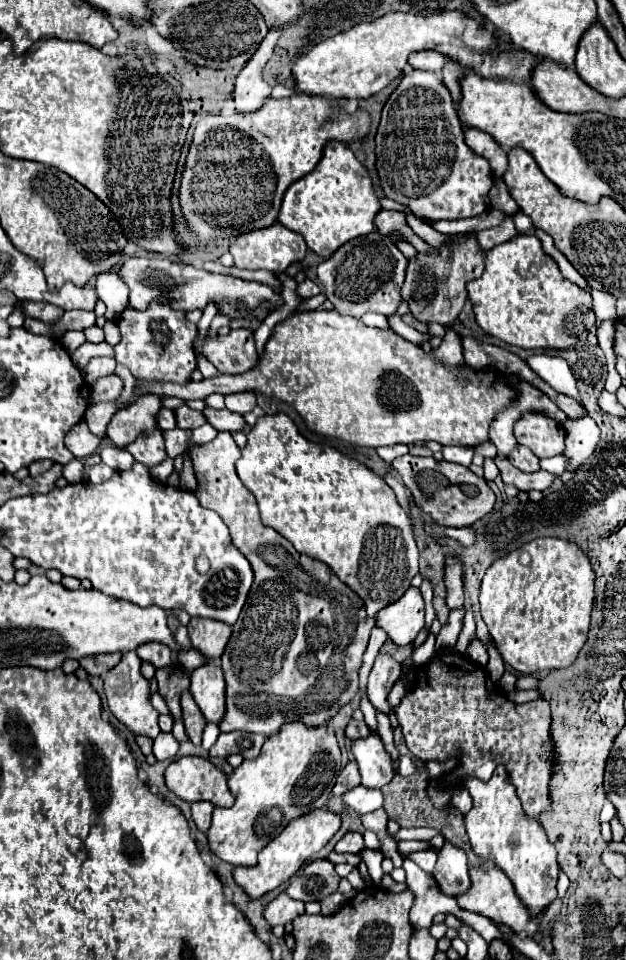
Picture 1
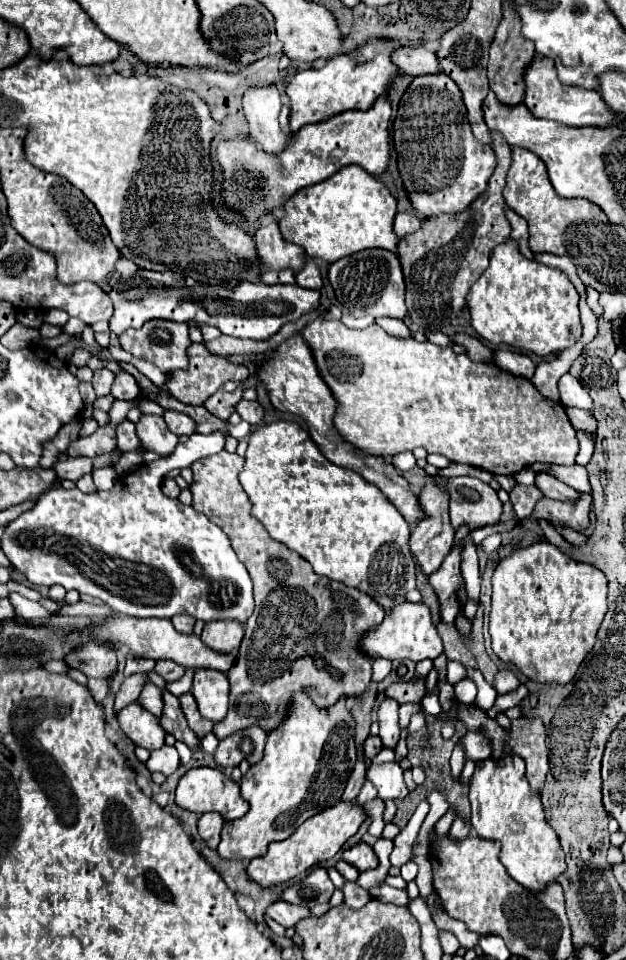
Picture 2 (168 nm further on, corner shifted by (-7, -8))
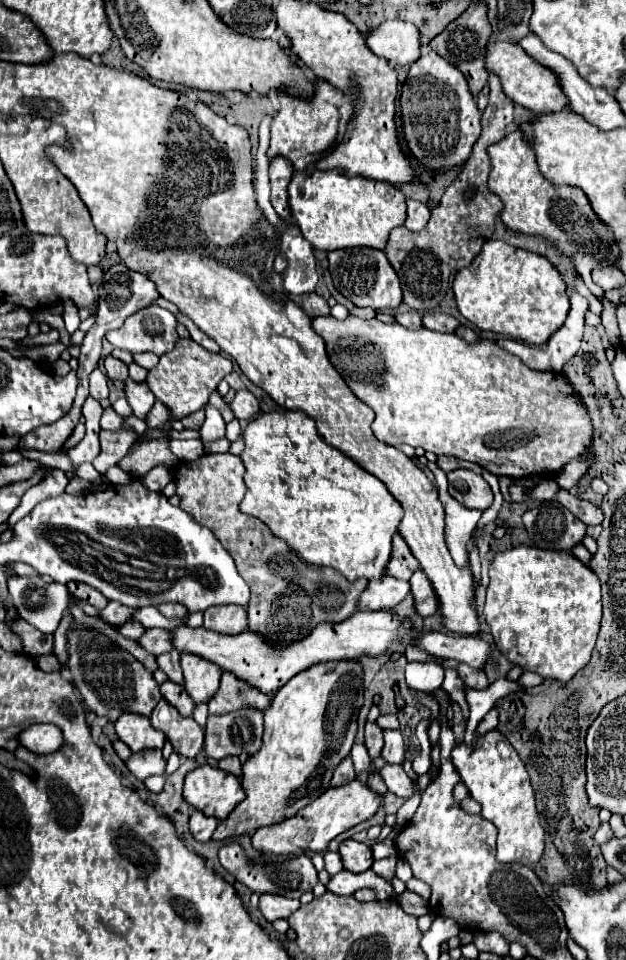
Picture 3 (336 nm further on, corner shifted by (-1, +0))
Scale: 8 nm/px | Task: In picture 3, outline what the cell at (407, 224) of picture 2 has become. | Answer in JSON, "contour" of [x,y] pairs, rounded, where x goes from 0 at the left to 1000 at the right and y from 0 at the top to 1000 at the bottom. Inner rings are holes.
{"contour":[[[653,207],[650,209],[650,226],[647,226],[644,236],[650,236],[653,241],[673,241],[682,234],[682,230],[685,230],[682,214],[673,209]]]}

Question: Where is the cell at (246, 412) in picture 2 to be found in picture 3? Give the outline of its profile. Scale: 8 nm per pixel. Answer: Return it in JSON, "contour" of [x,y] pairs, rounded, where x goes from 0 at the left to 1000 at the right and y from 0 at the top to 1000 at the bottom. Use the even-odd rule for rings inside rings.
{"contour":[[[395,405],[391,407],[379,407],[379,411],[369,418],[369,426],[372,426],[372,430],[375,430],[379,436],[395,436],[398,439],[414,428],[414,418]]]}

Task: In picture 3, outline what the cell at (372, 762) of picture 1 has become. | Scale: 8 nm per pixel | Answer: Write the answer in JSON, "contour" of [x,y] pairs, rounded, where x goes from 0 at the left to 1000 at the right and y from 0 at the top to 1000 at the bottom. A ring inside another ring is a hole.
{"contour":[[[615,797],[605,803],[609,811],[615,814],[618,822],[637,830],[653,830],[660,826],[660,814],[650,809],[650,805],[644,803],[641,797]]]}

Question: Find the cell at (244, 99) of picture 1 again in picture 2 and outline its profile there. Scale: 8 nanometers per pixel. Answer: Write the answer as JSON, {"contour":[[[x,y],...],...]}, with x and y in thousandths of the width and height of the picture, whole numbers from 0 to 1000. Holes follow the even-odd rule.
{"contour":[[[439,89],[401,91],[388,101],[391,122],[401,132],[401,143],[423,155],[423,159],[449,159],[458,153],[462,143],[446,134],[446,114],[449,103]]]}

